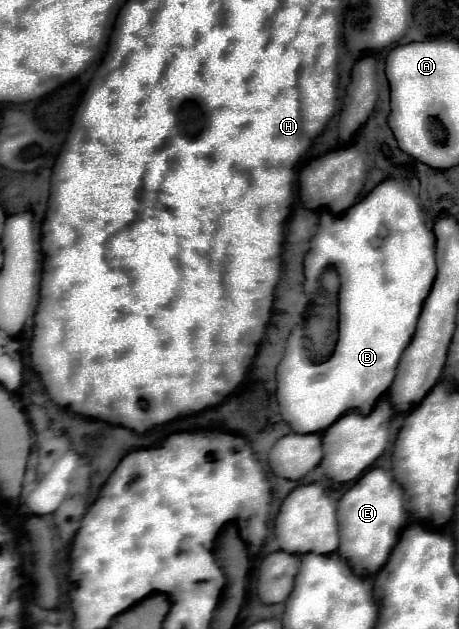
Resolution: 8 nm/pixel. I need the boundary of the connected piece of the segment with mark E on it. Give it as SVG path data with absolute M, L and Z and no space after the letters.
M371 468L365 472L339 500L337 516L341 538L337 554L343 554L343 558L351 562L355 574L375 574L381 570L387 562L387 554L391 554L403 526L407 524L403 490L395 482L393 472L383 468Z

